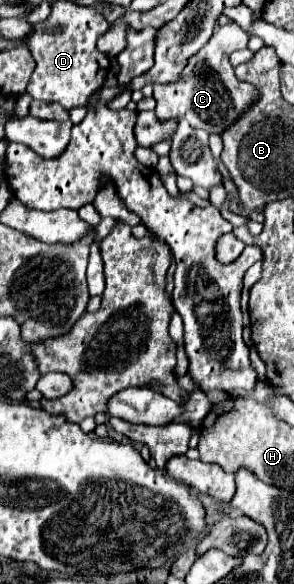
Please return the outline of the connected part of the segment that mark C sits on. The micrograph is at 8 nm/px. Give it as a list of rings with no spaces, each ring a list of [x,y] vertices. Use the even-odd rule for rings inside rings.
[[[227,24],[215,30],[205,48],[201,48],[181,72],[181,82],[153,86],[157,100],[157,120],[167,122],[169,118],[185,118],[193,128],[201,128],[209,134],[223,134],[231,124],[235,124],[249,110],[249,106],[259,102],[261,96],[255,86],[235,76],[229,62],[229,56],[235,50],[247,48],[249,38],[251,34],[237,24]]]

